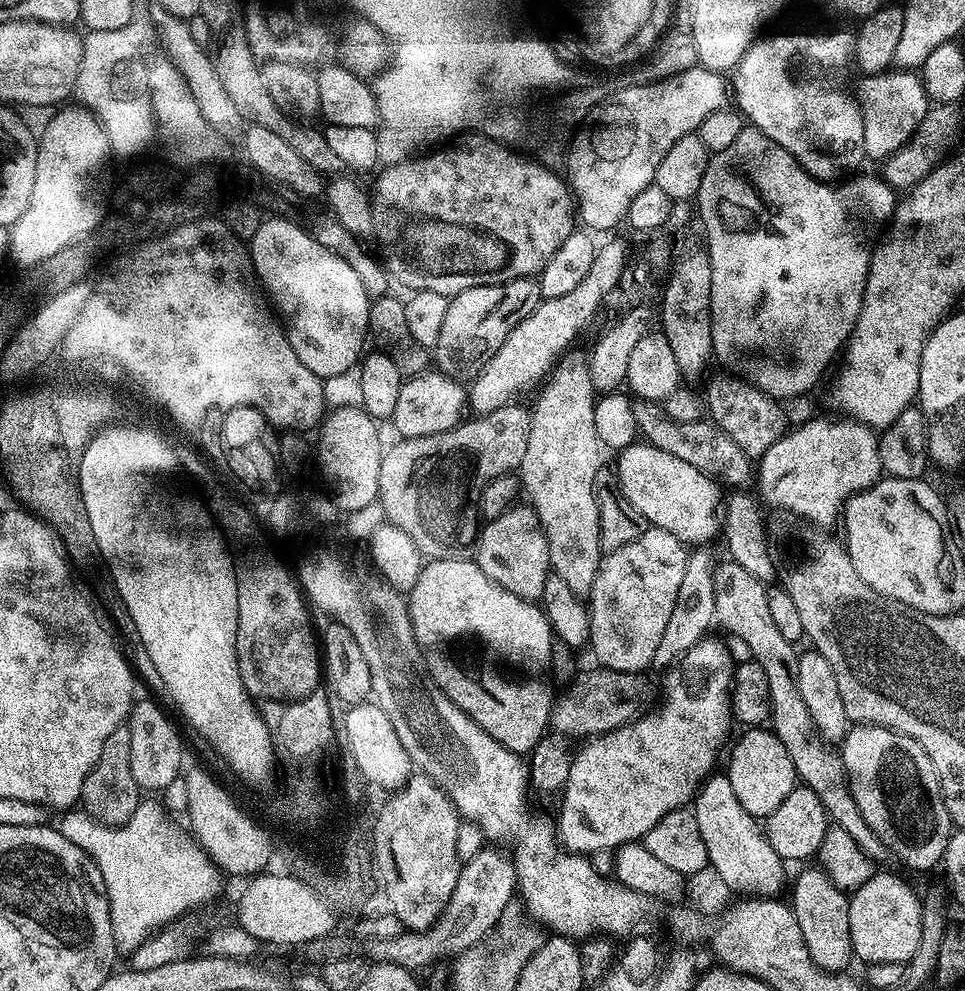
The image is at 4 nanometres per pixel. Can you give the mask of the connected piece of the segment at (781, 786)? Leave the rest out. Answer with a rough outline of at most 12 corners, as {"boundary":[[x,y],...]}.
{"boundary":[[752,726],[726,775],[738,802],[766,818],[798,787],[786,746]]}

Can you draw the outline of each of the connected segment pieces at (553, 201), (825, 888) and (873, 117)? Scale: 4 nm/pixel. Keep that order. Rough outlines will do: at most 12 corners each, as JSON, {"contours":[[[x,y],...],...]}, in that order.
{"contours":[[[488,136],[385,167],[391,273],[449,298],[535,277],[577,227]],[[819,866],[796,876],[802,942],[833,974],[853,963],[849,893]],[[891,68],[856,97],[865,157],[885,161],[911,140],[930,101],[923,79]]]}

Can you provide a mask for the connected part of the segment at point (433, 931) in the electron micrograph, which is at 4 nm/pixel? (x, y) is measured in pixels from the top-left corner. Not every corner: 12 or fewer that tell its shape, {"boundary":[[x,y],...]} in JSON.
{"boundary":[[486,846],[461,865],[450,902],[420,940],[428,966],[459,956],[499,922],[515,861]]}

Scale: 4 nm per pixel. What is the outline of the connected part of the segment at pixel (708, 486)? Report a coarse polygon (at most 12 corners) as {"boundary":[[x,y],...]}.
{"boundary":[[647,442],[619,449],[621,496],[686,546],[717,539],[722,495]]}

